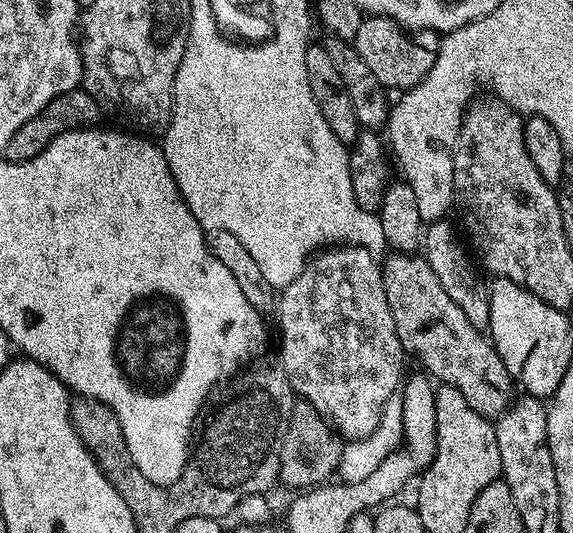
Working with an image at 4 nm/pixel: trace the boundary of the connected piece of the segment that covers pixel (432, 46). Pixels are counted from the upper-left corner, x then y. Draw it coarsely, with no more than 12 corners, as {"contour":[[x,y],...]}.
{"contour":[[365,16],[350,43],[385,91],[430,75],[441,34]]}

